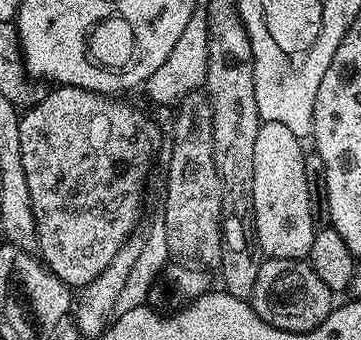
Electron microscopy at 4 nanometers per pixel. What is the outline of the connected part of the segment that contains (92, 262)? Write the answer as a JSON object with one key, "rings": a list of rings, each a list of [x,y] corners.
{"rings":[[[57,86],[56,91],[49,90],[44,98],[27,108],[20,116],[18,137],[22,141],[22,169],[26,169],[26,185],[30,185],[30,205],[36,222],[36,240],[43,262],[57,277],[68,284],[69,288],[85,287],[110,261],[114,261],[114,253],[122,249],[126,240],[133,238],[136,222],[140,219],[140,202],[144,199],[144,182],[148,179],[148,170],[152,167],[152,154],[160,143],[160,131],[152,119],[147,119],[136,107],[128,103],[119,103],[119,98],[108,93],[87,91],[81,87]]]}

